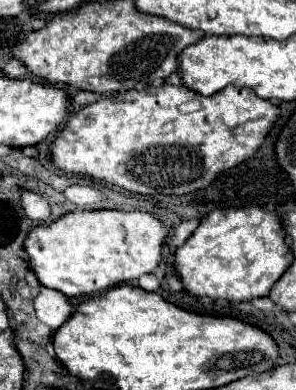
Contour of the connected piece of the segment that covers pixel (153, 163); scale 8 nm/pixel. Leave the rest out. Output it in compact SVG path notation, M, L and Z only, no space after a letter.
M162 84L158 88L146 88L142 92L138 90L128 90L124 94L116 94L116 96L104 96L100 98L98 102L94 104L88 104L84 108L80 108L72 118L68 118L68 122L62 126L60 132L56 132L54 136L54 142L50 144L50 162L66 172L66 174L82 174L82 176L90 176L94 180L100 180L100 182L106 182L106 184L112 184L112 186L118 186L122 190L128 190L128 192L136 192L136 194L188 194L188 192L194 192L194 190L200 190L200 188L206 188L220 172L226 172L234 166L238 166L240 162L244 162L246 158L250 158L264 142L266 134L270 132L272 124L276 122L276 118L280 116L280 110L276 104L252 94L252 90L240 90L240 88L224 88L212 96L200 96L200 94L194 94L190 92L188 88L184 86L170 86L170 84Z

